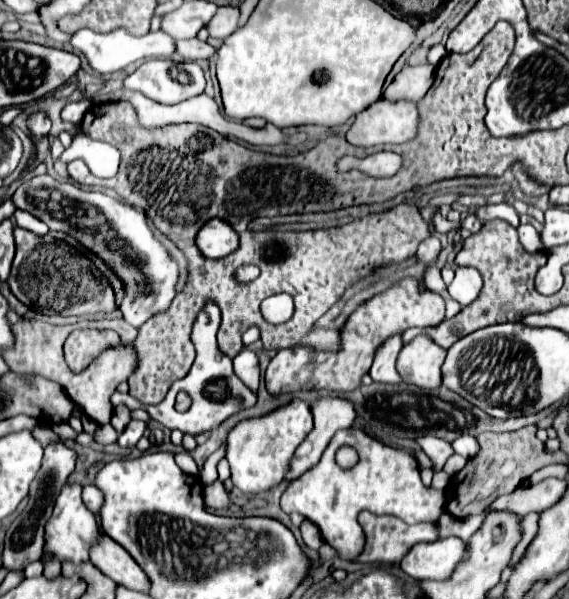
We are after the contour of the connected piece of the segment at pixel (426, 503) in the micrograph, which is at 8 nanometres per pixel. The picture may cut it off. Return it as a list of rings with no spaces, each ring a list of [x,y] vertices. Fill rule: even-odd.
[[[347,428],[339,430],[331,438],[319,464],[315,464],[303,476],[291,482],[291,488],[287,488],[281,496],[281,510],[287,514],[297,512],[321,526],[327,544],[331,544],[337,556],[341,560],[353,560],[363,550],[363,530],[357,522],[357,514],[361,510],[369,510],[377,516],[391,514],[407,524],[419,524],[435,522],[445,510],[445,502],[447,500],[441,490],[423,486],[419,476],[419,464],[415,458],[411,458],[407,450],[385,446],[383,442],[367,436],[359,428]],[[343,444],[353,446],[359,452],[359,464],[351,470],[343,470],[335,462],[335,452]]]

